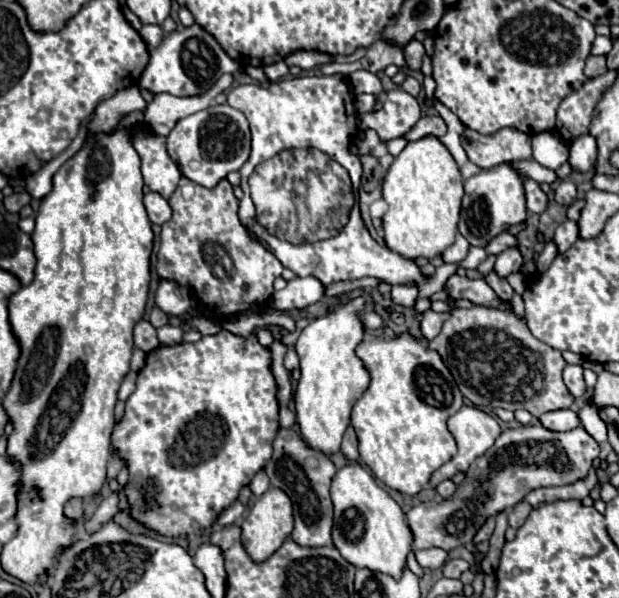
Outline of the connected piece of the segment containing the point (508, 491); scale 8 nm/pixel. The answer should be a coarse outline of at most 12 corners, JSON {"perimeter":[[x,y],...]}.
{"perimeter":[[580,426],[508,428],[448,500],[406,514],[414,548],[466,546],[532,490],[584,480]]}

